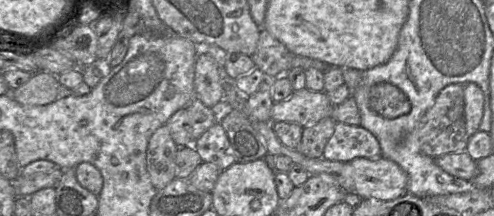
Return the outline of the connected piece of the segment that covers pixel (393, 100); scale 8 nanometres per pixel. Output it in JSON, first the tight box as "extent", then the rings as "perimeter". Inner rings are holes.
{"extent":[367,83,411,118],"perimeter":[[[387,83],[368,86],[367,102],[376,113],[388,118],[407,114],[411,108],[405,93]]]}

